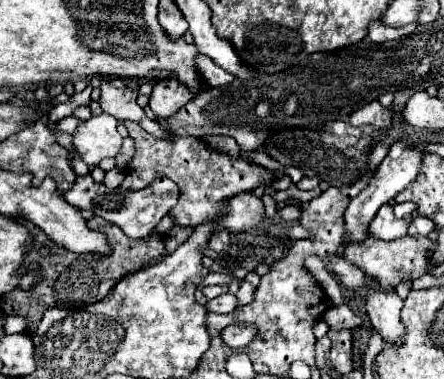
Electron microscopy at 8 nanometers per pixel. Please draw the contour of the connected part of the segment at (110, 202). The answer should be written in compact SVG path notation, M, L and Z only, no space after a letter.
M84 175L84 177L76 177L74 187L66 193L68 203L72 203L78 209L88 209L94 215L100 215L106 221L118 225L130 239L142 239L150 231L154 231L154 227L160 223L160 219L178 203L178 197L180 197L180 191L174 185L174 181L170 181L168 177L156 177L148 187L144 187L140 191L124 193L120 187L108 189L102 183L98 185L90 175Z

